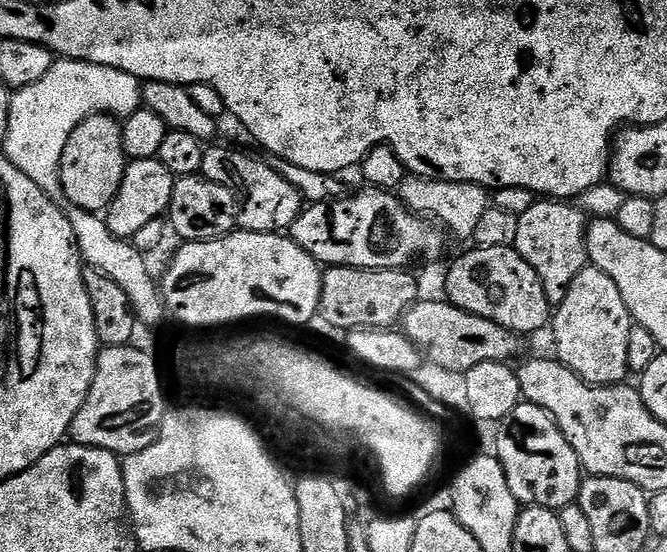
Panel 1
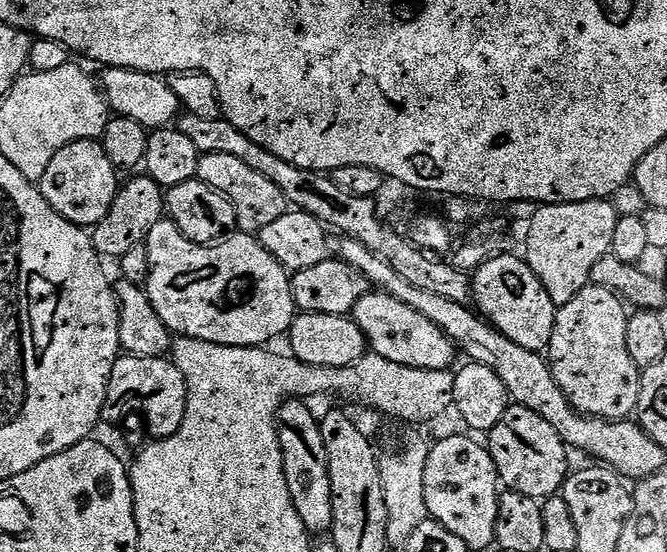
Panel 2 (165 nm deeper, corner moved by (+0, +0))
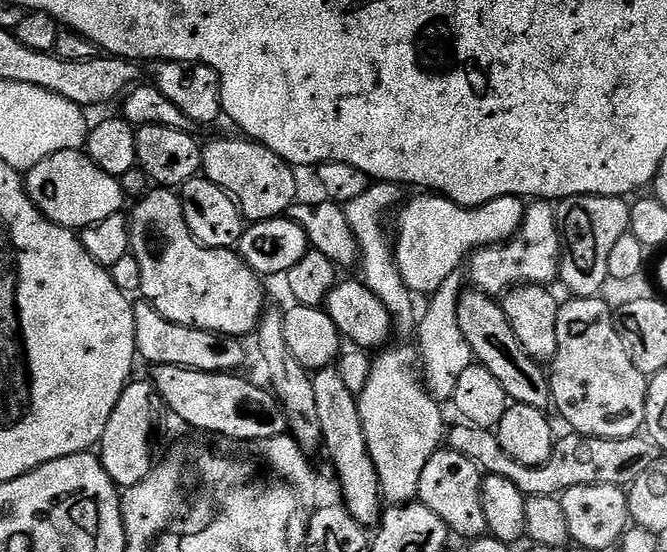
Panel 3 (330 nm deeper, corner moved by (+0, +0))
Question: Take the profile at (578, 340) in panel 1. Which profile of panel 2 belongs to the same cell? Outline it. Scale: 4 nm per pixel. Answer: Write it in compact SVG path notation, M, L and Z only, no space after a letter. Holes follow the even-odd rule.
M591 282L581 292L574 294L570 302L557 307L554 334L550 338L546 359L564 397L583 416L599 416L601 420L627 420L636 412L642 369L636 365L634 358L630 358L630 350L626 350L629 315L625 301L617 293Z

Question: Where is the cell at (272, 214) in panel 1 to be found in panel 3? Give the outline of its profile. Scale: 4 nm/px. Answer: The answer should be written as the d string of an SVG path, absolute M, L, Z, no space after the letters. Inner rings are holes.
M212 140L203 145L200 154L203 175L214 186L226 190L226 194L236 203L245 221L274 220L283 217L293 204L297 203L296 176L293 165L274 154L274 150L255 140Z

